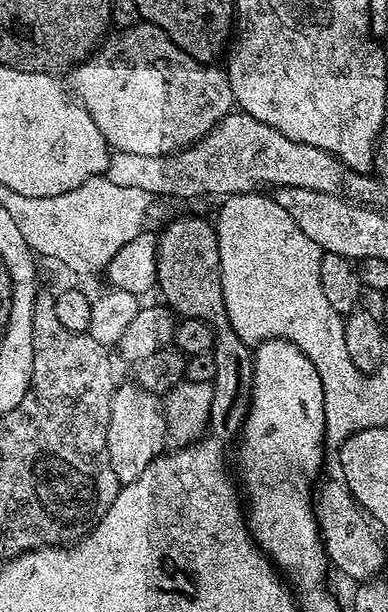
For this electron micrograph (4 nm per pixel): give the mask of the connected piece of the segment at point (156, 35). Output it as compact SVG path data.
M137 21L132 27L125 27L117 30L115 33L117 35L109 34L107 36L109 39L105 43L103 40L102 45L97 46L96 50L84 62L76 64L70 71L70 75L72 75L72 87L70 83L71 94L74 96L76 102L83 105L86 113L90 113L90 117L94 117L94 125L98 125L98 129L102 129L102 137L106 137L109 148L128 153L143 153L148 157L168 155L171 151L181 150L191 145L191 143L196 142L215 123L222 121L222 117L226 117L233 110L234 100L227 74L221 68L219 71L216 65L212 63L199 63L194 57L187 55L178 45L172 43L172 38L165 31L158 29L153 23Z

